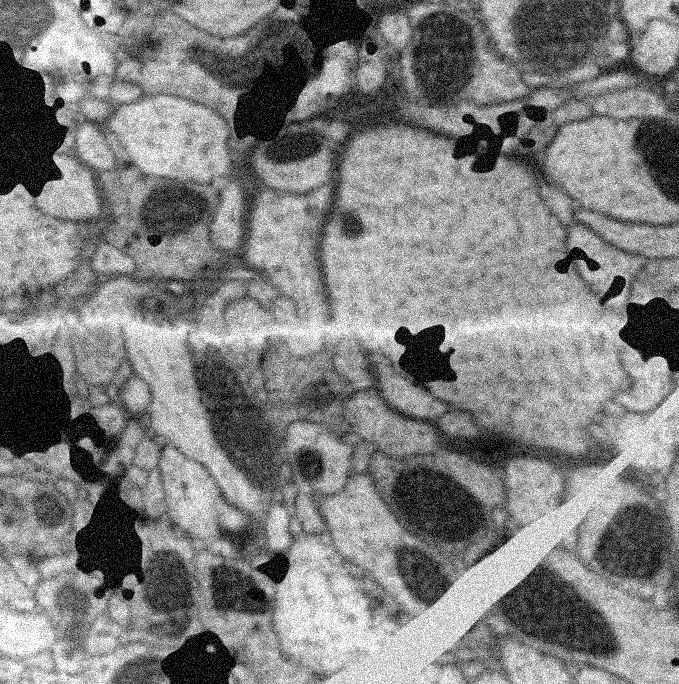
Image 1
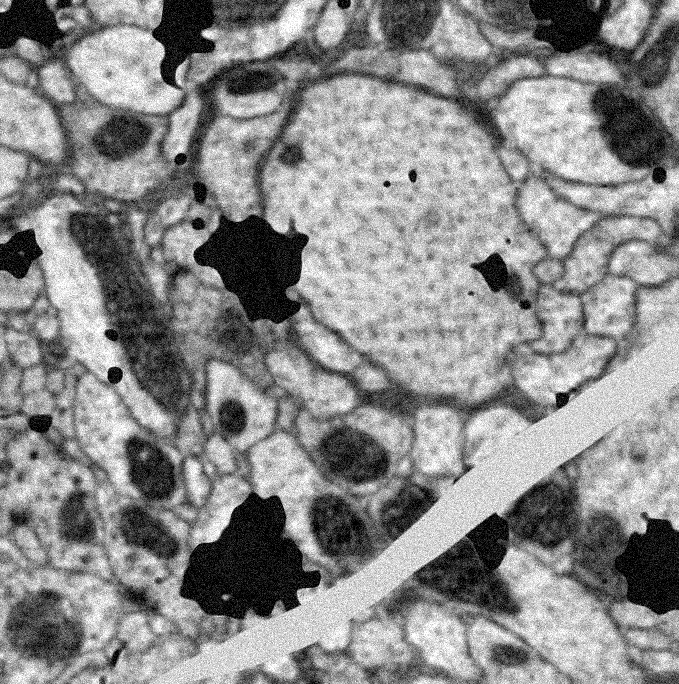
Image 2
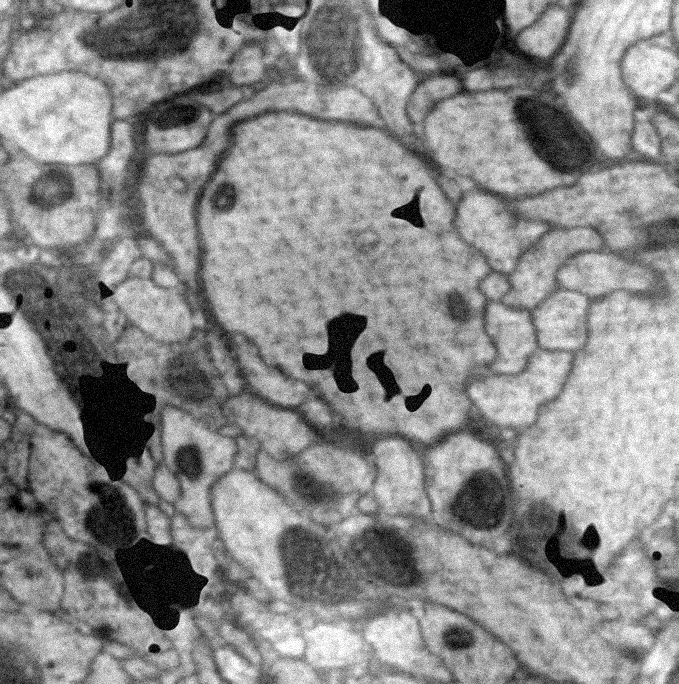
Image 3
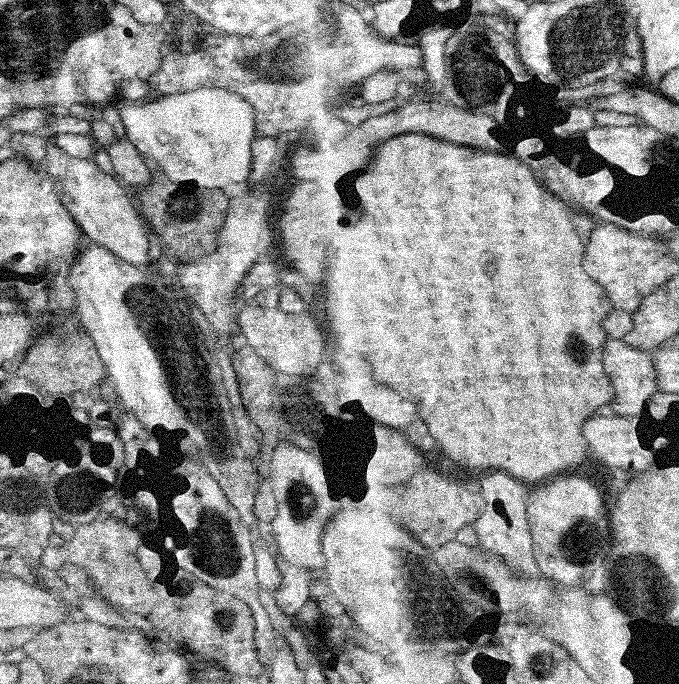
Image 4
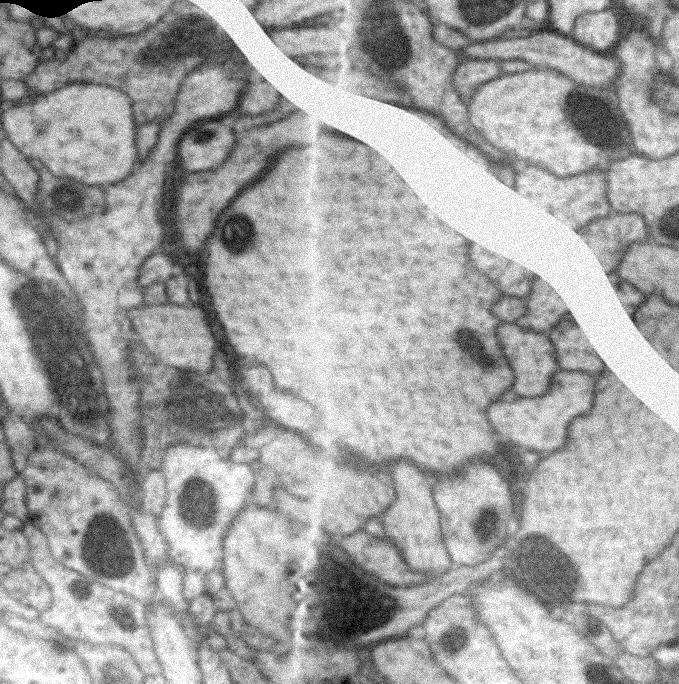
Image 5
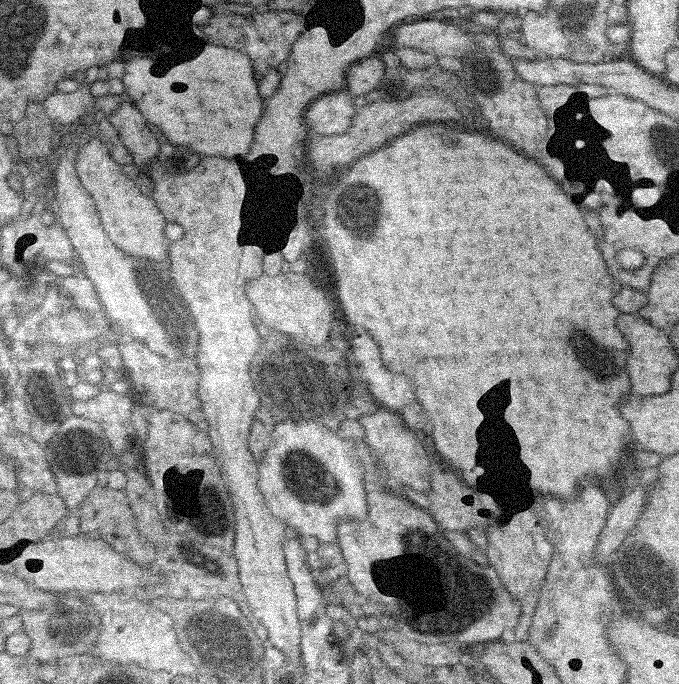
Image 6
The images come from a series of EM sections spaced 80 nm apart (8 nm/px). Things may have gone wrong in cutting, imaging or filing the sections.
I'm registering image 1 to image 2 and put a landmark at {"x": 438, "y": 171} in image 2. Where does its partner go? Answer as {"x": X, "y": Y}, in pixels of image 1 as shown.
{"x": 495, "y": 229}

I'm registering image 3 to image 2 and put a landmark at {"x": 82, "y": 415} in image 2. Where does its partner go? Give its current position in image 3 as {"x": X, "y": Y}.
{"x": 34, "y": 466}

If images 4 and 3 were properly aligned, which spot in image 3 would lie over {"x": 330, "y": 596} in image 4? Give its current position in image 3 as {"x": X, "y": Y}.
{"x": 233, "y": 563}

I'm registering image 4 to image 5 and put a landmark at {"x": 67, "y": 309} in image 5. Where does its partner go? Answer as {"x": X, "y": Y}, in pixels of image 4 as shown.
{"x": 180, "y": 313}

